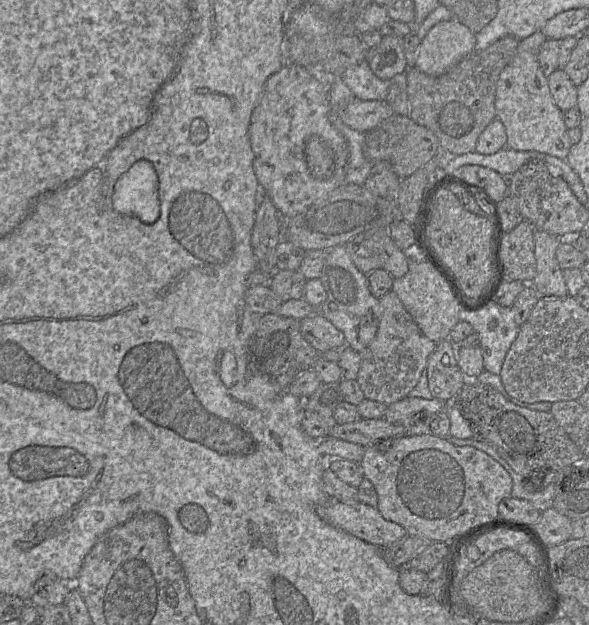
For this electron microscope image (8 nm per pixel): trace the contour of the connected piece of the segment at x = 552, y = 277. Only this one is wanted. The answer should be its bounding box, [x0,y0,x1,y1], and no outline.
[531,230,569,296]

